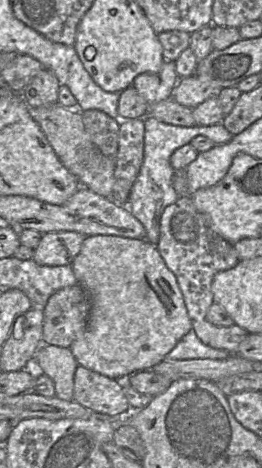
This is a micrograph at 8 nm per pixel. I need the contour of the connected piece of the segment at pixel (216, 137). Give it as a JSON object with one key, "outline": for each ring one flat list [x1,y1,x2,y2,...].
{"outline":[[149,114,144,117,143,163,130,190,127,207,146,230,149,243,157,245,160,235,160,218,164,209,180,197,172,185,175,170,170,164,170,157,175,150,190,143,197,136,204,136,216,145,229,142,233,135,221,124,210,126,183,127,159,121]]}

